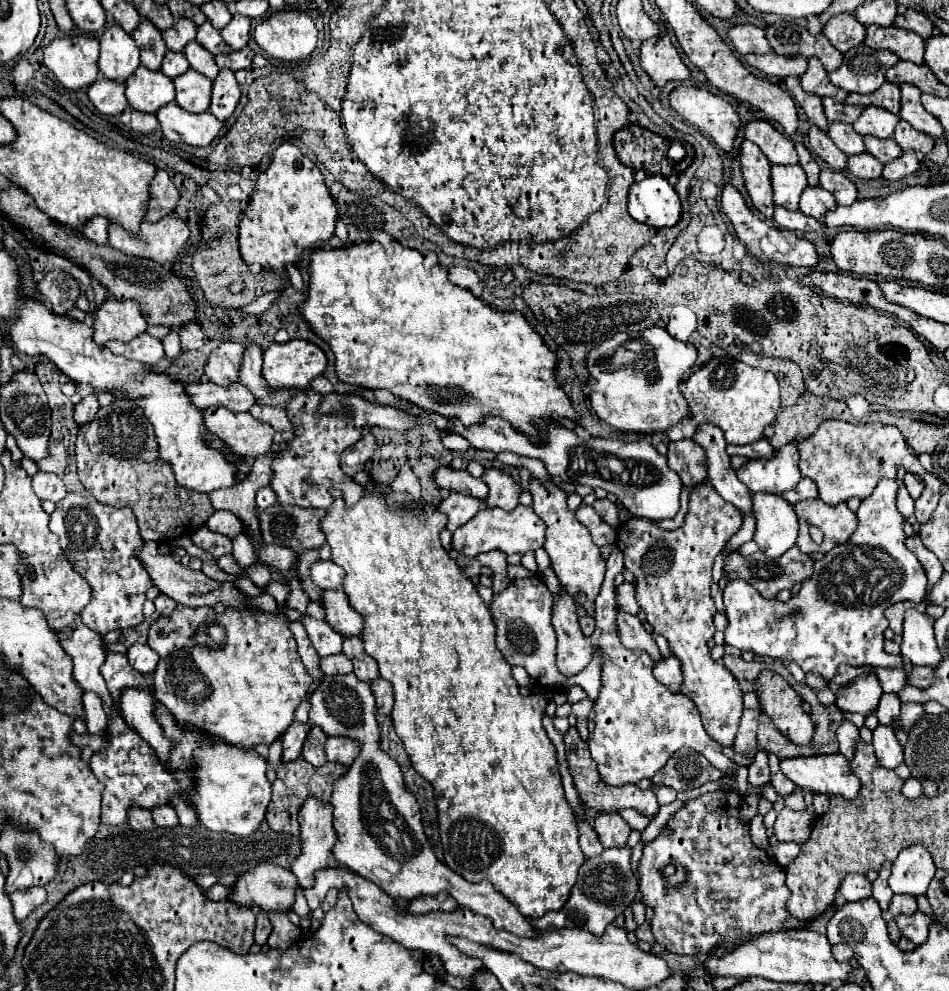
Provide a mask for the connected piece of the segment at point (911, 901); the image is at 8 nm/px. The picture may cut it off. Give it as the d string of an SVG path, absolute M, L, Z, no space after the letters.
M894 895L892 897L892 903L890 903L890 909L888 909L888 915L890 917L914 915L916 911L918 911L916 897L912 897L912 895Z

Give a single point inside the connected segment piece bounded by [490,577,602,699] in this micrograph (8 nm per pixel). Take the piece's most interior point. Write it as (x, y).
(522, 612)

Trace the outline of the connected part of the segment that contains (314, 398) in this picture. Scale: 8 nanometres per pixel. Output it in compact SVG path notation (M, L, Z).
M314 389L298 391L286 407L288 419L292 419L294 439L278 453L272 461L272 491L278 497L280 505L296 505L296 507L330 507L332 495L328 493L330 487L340 489L344 493L344 501L354 505L356 499L364 495L362 487L356 485L348 475L340 469L340 453L354 445L364 429L358 429L352 423L352 415L316 415L316 407L320 407L322 395Z

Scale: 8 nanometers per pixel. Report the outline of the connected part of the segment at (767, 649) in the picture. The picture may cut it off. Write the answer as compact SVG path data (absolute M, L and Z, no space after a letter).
M882 479L874 493L866 497L856 511L858 515L858 529L854 531L852 539L844 545L834 547L824 555L822 561L814 563L814 577L802 583L802 589L796 597L788 603L778 599L764 599L752 585L744 583L742 579L734 579L724 589L724 605L726 615L730 617L726 629L726 643L738 647L740 651L754 651L756 655L768 655L772 659L794 661L802 667L804 673L822 675L826 681L836 675L838 665L874 665L874 667L900 667L902 657L888 657L884 653L884 631L888 628L888 621L884 617L884 609L898 601L912 601L920 603L926 597L928 579L924 575L924 567L910 553L904 545L904 531L902 523L904 517L896 509L896 481Z

